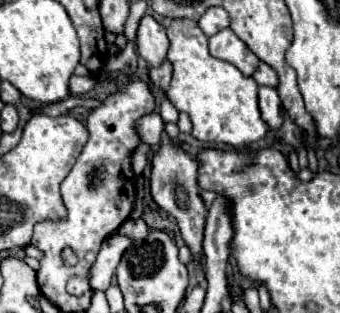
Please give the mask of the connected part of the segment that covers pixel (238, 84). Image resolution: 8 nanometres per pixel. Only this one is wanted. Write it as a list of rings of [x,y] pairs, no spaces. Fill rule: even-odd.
[[[172,20],[166,28],[168,38],[170,38],[170,50],[168,50],[168,60],[174,66],[172,72],[172,82],[170,88],[166,92],[168,100],[176,106],[178,112],[186,112],[192,120],[192,134],[194,138],[202,140],[202,142],[216,142],[216,144],[230,144],[234,148],[252,144],[256,140],[260,140],[266,132],[268,126],[262,122],[260,118],[260,110],[258,110],[258,84],[254,82],[254,78],[244,78],[242,72],[232,66],[230,62],[218,60],[208,52],[208,38],[204,36],[204,32],[198,28],[198,24],[194,20]]]

